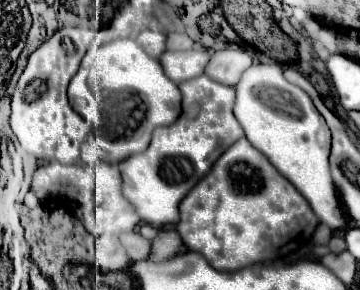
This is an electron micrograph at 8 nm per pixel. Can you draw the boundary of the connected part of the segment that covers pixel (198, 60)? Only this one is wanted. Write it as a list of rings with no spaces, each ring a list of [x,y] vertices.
[[[167,50],[161,54],[159,62],[161,62],[163,70],[167,72],[167,76],[179,84],[183,80],[201,76],[205,72],[207,58],[211,58],[207,50],[185,50],[185,52]]]

